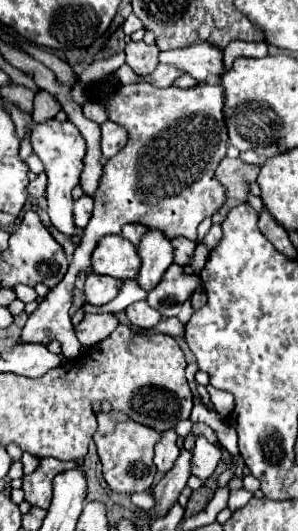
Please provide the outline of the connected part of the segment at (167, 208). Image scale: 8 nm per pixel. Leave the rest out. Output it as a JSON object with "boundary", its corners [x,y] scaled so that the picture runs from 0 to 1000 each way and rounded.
{"boundary":[[[339,158],[319,166],[332,173],[332,185],[359,207],[366,207],[366,226],[406,234],[433,249],[433,267],[413,282],[399,282],[379,298],[359,301],[339,331],[339,347],[319,362],[319,395],[299,414],[299,422],[279,433],[279,448],[245,478],[245,493],[232,497],[232,512],[191,535],[171,542],[171,550],[131,569],[124,584],[97,595],[84,618],[70,621],[64,648],[164,648],[171,640],[205,644],[211,670],[225,678],[252,678],[272,667],[272,648],[252,633],[252,618],[232,599],[232,580],[238,580],[238,550],[252,535],[252,520],[279,508],[299,508],[305,501],[305,475],[326,463],[326,456],[359,444],[359,441],[406,441],[413,422],[426,418],[473,418],[493,429],[534,429],[547,433],[567,448],[614,444],[668,460],[661,448],[661,426],[681,411],[715,407],[755,380],[755,354],[728,343],[721,335],[721,316],[735,305],[755,298],[762,282],[762,237],[748,230],[748,173],[742,158],[661,158],[634,169],[601,169],[601,166],[520,166],[507,158],[406,158],[379,169],[372,181],[339,177]]]}

